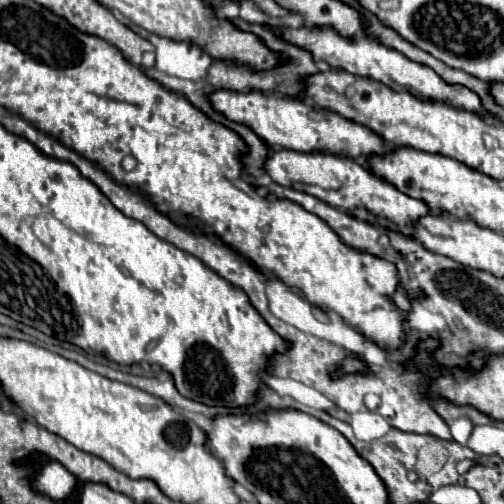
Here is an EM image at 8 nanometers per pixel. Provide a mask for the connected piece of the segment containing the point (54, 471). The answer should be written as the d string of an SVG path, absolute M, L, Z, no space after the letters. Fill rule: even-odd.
M43 462L43 468L33 476L33 486L57 502L71 498L75 478L59 462Z

